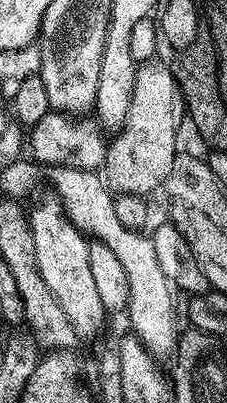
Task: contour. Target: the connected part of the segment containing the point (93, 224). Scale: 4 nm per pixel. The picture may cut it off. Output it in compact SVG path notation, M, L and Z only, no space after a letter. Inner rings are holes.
M73 165L49 166L50 185L53 196L64 207L68 219L90 241L104 243L116 254L116 260L128 274L128 303L125 316L130 317L133 334L142 342L150 353L161 357L162 354L173 354L180 336L180 328L174 322L174 297L172 286L165 277L156 259L153 239L145 232L129 229L120 224L114 206L115 196L110 193L103 179L95 170L77 169Z

